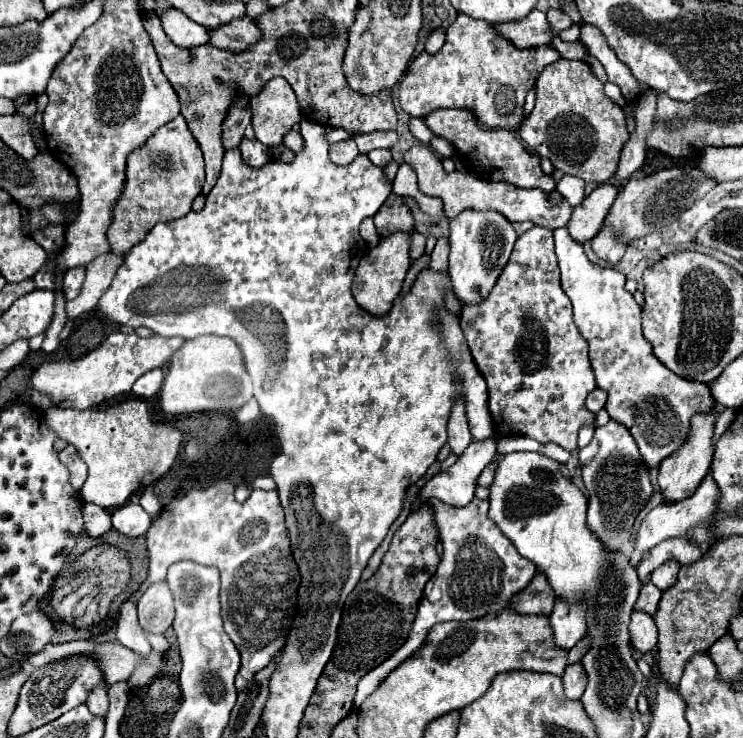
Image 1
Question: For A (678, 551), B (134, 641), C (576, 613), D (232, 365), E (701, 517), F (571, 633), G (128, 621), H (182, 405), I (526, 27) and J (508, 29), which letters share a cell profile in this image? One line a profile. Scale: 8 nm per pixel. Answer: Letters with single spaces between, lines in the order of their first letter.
A
B G
C F
D H
E
I J

